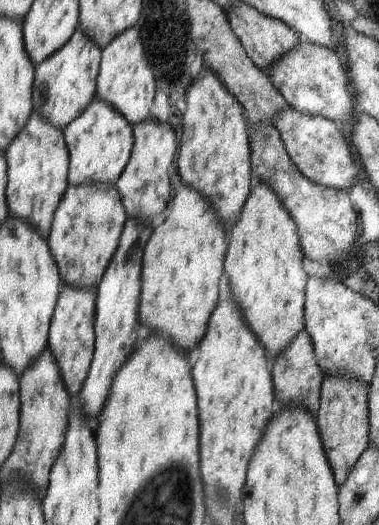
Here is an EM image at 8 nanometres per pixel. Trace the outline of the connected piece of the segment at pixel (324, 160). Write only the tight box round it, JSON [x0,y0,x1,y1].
[271,108,359,191]

